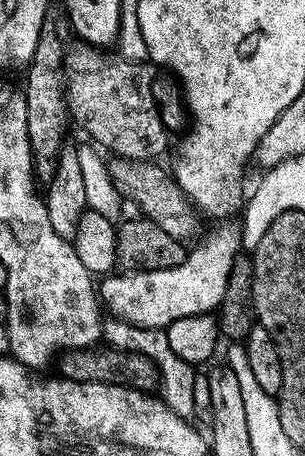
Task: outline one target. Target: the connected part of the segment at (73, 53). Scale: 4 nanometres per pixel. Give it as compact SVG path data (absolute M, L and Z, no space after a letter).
M83 42L73 43L67 49L64 96L69 117L77 120L101 149L109 148L121 156L121 161L155 161L168 148L168 132L152 89L157 69L144 60L125 60L119 54L103 56L100 52L103 51L99 47Z

